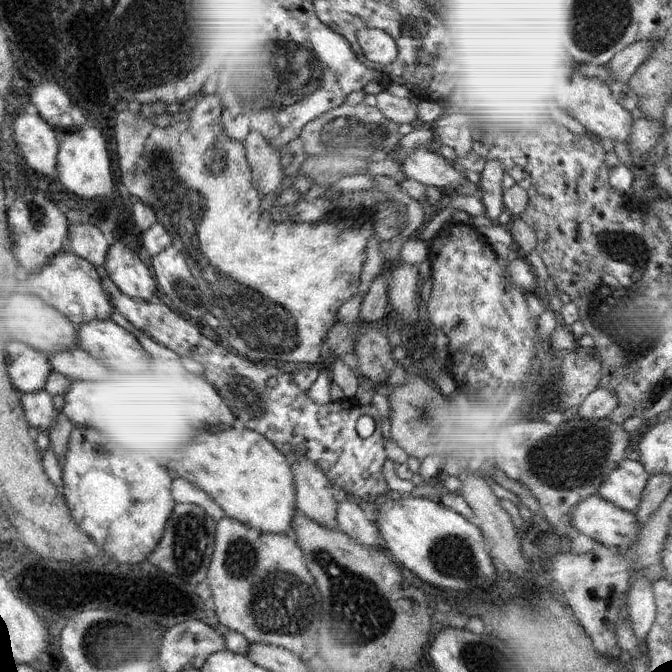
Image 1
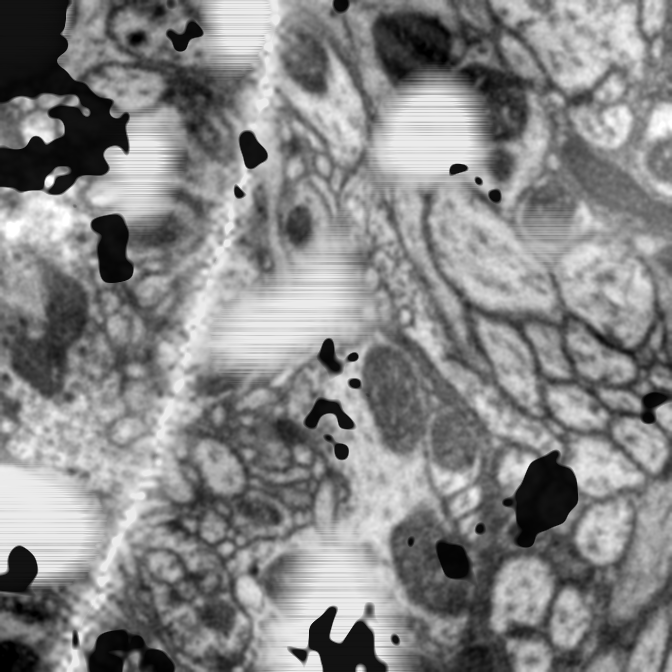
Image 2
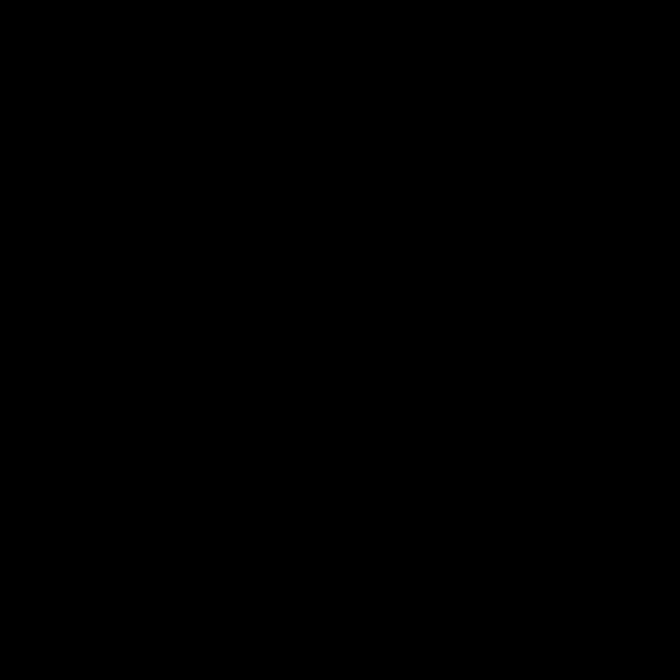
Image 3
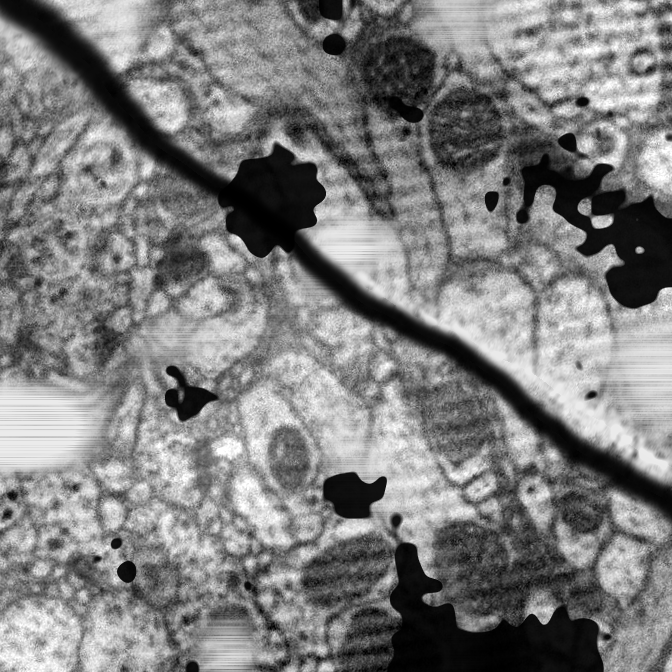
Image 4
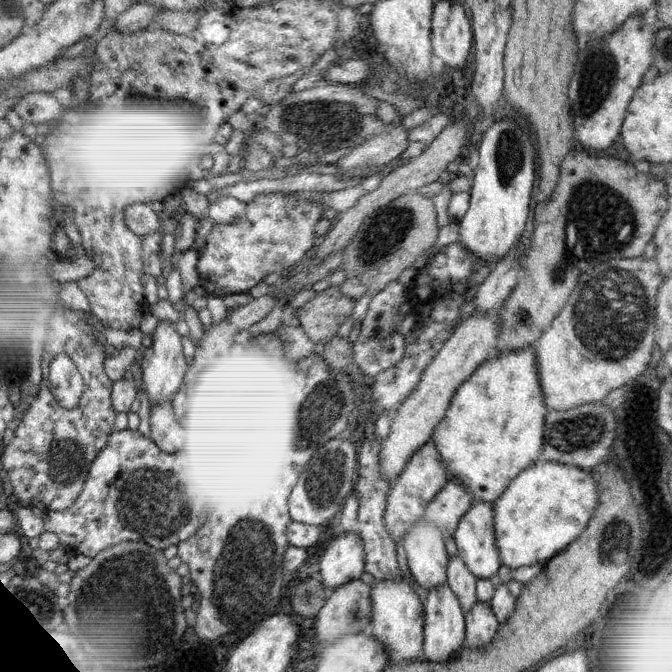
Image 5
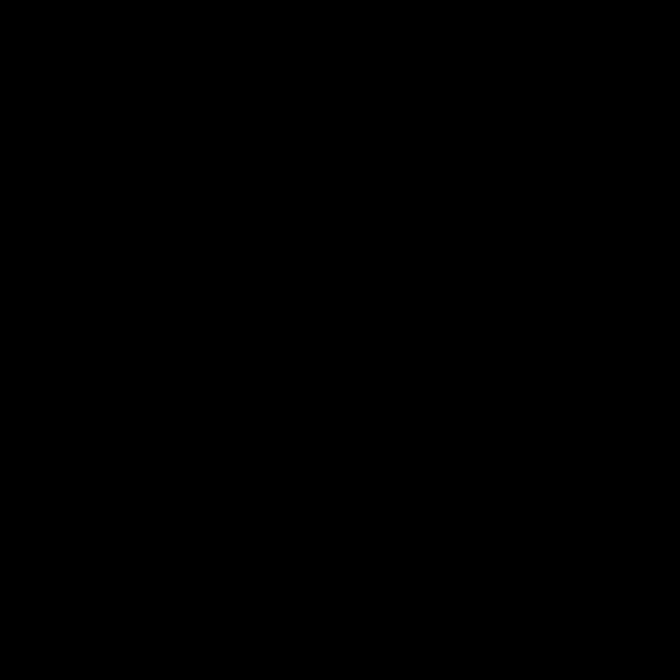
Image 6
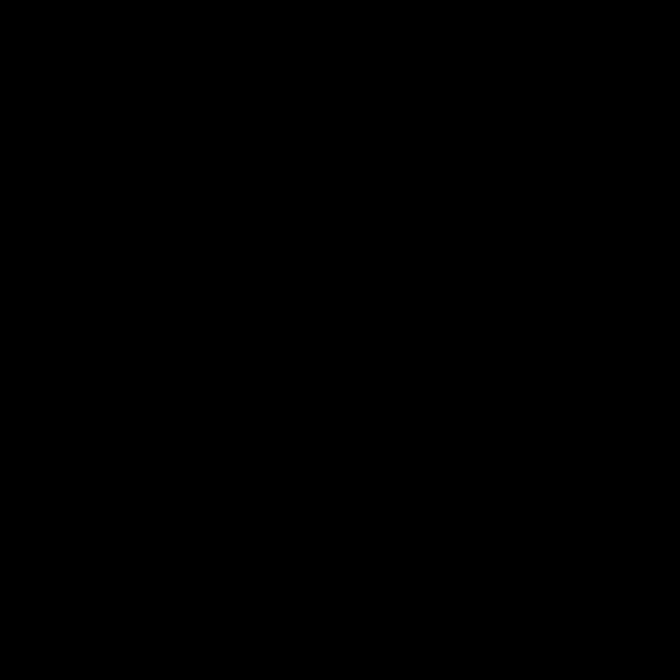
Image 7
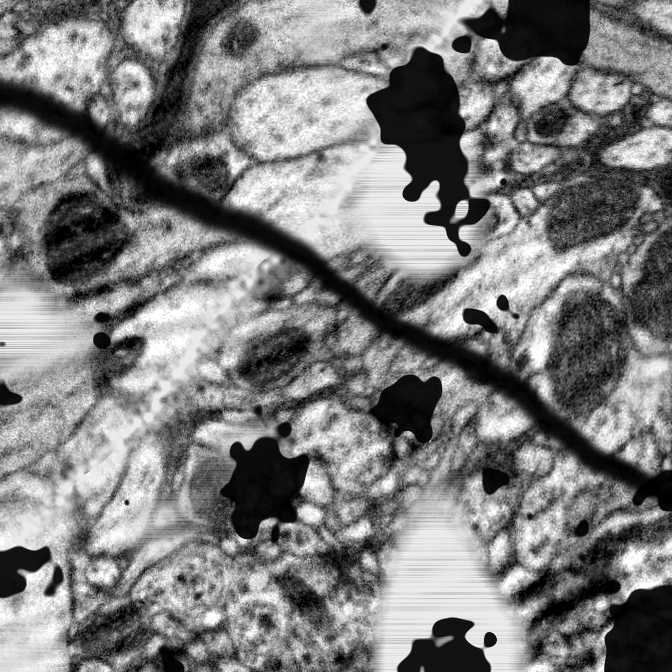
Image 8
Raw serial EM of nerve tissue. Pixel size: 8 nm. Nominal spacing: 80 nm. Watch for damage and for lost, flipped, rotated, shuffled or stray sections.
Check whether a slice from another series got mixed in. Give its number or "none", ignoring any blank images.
none

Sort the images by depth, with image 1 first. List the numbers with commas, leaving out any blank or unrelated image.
1, 2, 5, 8, 4

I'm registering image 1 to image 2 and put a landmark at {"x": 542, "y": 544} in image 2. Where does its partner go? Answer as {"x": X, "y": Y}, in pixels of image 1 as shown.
{"x": 82, "y": 201}

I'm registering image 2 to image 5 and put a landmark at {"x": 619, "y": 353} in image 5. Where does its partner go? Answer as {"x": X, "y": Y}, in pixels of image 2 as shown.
{"x": 515, "y": 134}

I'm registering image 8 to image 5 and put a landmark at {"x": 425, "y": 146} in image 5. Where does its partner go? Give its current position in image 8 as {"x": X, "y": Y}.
{"x": 182, "y": 409}

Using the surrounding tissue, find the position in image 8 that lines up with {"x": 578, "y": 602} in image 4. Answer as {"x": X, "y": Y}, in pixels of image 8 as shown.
{"x": 639, "y": 125}

